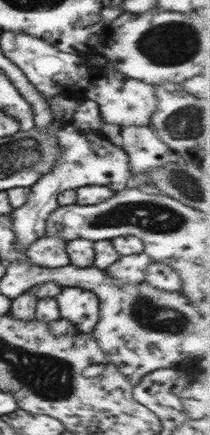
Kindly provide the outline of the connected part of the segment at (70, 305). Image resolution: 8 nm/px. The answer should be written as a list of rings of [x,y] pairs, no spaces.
[[[64,286],[55,299],[61,318],[73,323],[79,333],[84,335],[92,335],[97,322],[104,316],[101,313],[101,303],[94,292]]]

